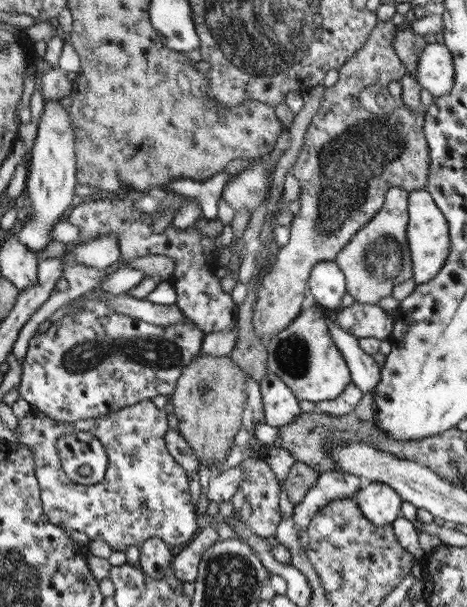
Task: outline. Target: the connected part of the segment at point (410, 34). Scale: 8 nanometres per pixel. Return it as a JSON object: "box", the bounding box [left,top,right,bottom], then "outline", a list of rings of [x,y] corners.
{"box":[394,23,427,78],"outline":[[[409,23],[409,27],[395,33],[394,50],[401,62],[406,65],[407,74],[413,78],[417,77],[417,62],[419,62],[421,50],[425,45],[427,45],[425,36],[417,34],[412,29],[411,23]]]}

